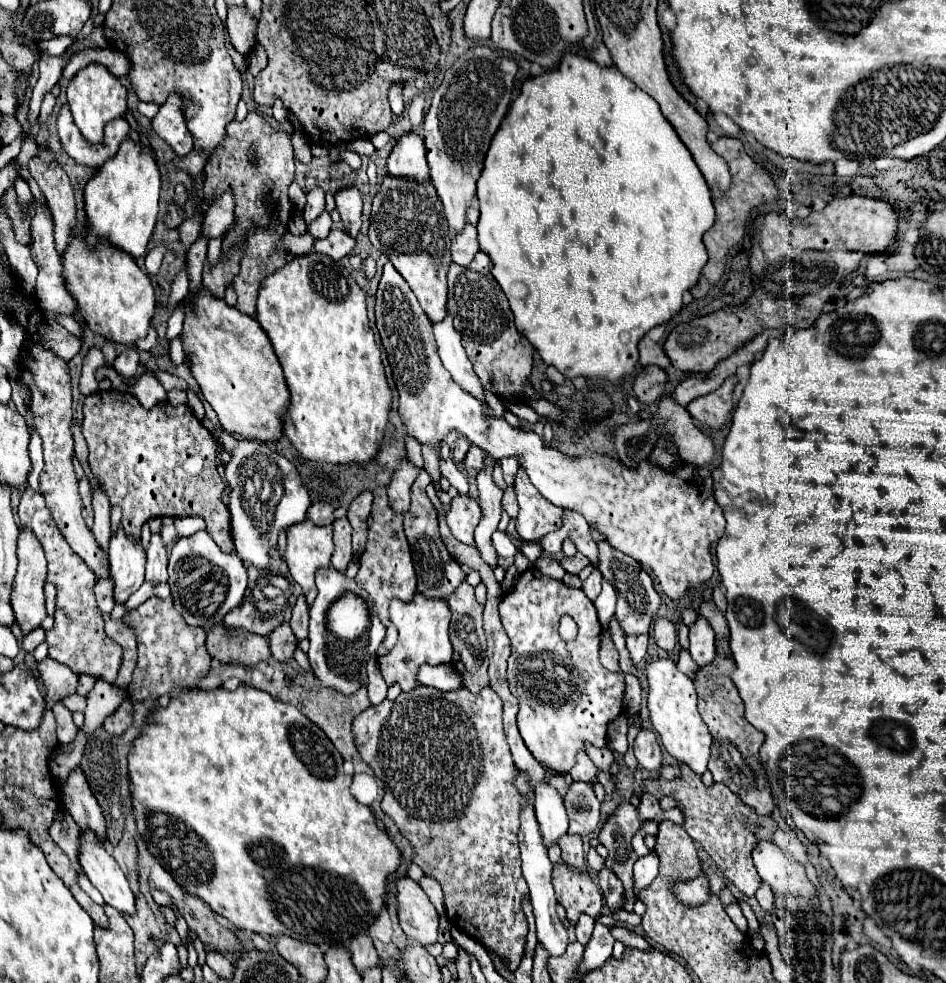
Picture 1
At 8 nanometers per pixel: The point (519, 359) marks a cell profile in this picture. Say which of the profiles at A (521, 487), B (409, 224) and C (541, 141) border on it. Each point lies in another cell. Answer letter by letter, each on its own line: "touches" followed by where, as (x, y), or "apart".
A: apart
B: touches (447, 288)
C: touches (508, 301)

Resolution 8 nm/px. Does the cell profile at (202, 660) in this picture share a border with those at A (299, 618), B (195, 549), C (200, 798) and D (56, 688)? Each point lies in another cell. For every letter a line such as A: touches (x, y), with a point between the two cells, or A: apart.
A: apart
B: touches (184, 618)
C: touches (181, 690)
D: apart

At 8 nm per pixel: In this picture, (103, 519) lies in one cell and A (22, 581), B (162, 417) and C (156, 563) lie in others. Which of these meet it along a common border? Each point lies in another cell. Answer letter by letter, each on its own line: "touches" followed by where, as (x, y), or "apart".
A: apart
B: touches (105, 494)
C: apart

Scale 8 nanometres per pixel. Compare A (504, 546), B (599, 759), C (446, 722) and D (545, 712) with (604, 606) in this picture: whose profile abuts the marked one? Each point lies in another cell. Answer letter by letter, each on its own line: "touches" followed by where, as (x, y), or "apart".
A: apart
B: apart
C: apart
D: touches (597, 615)

